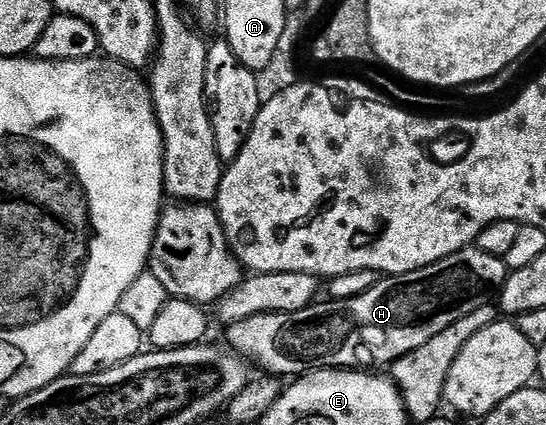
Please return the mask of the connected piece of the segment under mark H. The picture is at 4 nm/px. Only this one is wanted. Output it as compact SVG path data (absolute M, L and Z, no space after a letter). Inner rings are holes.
M468 246L421 270L413 270L404 276L381 278L372 288L365 290L365 294L357 294L357 298L324 299L323 304L313 302L301 310L266 312L245 318L226 329L226 343L230 351L252 365L260 364L264 373L279 378L295 378L316 369L379 370L382 364L390 366L405 354L416 352L429 342L429 338L441 334L445 326L453 326L457 318L465 318L465 314L473 314L473 310L491 304L498 297L508 275L509 269L503 257L485 254L477 247Z

